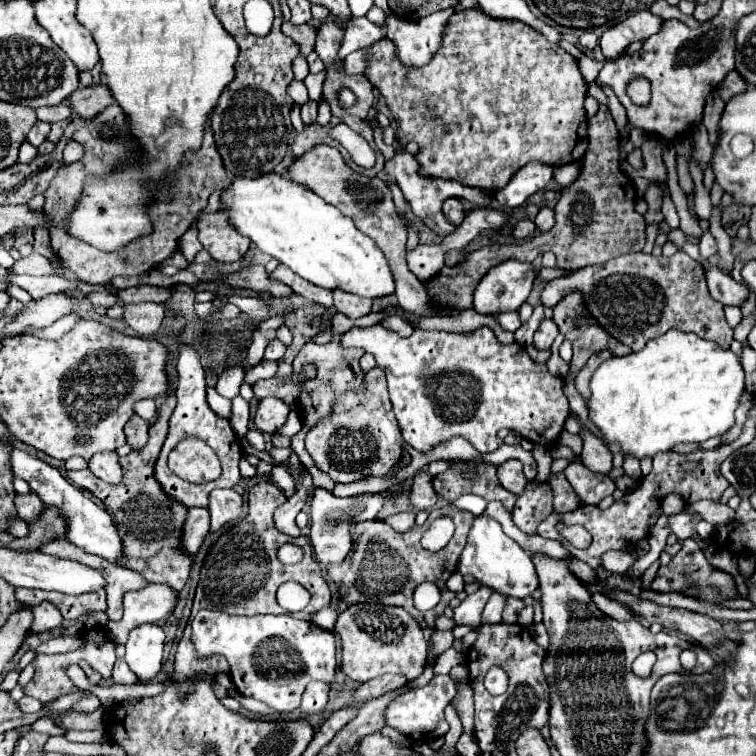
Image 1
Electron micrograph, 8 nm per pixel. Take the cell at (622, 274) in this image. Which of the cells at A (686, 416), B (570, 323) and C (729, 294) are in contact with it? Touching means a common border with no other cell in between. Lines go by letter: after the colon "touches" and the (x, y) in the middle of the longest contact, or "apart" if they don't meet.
A: touches (684, 331)
B: touches (593, 318)
C: touches (709, 291)

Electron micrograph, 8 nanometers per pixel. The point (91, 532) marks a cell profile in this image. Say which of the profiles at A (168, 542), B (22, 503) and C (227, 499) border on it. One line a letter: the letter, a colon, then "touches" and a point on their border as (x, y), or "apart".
A: touches (118, 533)
B: touches (37, 496)
C: apart

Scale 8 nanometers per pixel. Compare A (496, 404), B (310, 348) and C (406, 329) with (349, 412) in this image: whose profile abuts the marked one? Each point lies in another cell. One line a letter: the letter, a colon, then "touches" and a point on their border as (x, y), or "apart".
A: touches (391, 404)
B: touches (332, 404)
C: apart

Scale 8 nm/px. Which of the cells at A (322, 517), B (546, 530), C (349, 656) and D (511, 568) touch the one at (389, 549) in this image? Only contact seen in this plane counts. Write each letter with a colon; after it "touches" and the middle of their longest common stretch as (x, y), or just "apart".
A: touches (347, 555)
B: apart
C: touches (392, 605)
D: touches (465, 543)

